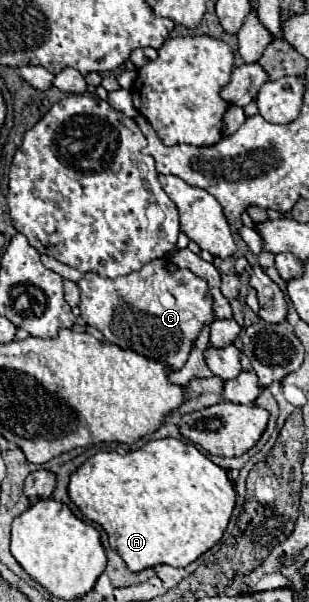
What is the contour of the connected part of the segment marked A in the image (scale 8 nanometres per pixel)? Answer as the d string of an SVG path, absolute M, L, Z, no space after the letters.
M181 439L149 441L141 449L125 455L99 451L71 475L67 491L79 511L107 531L111 549L135 573L159 563L173 567L187 567L193 563L223 537L237 497L233 483L227 479L227 471L209 461L193 443Z

